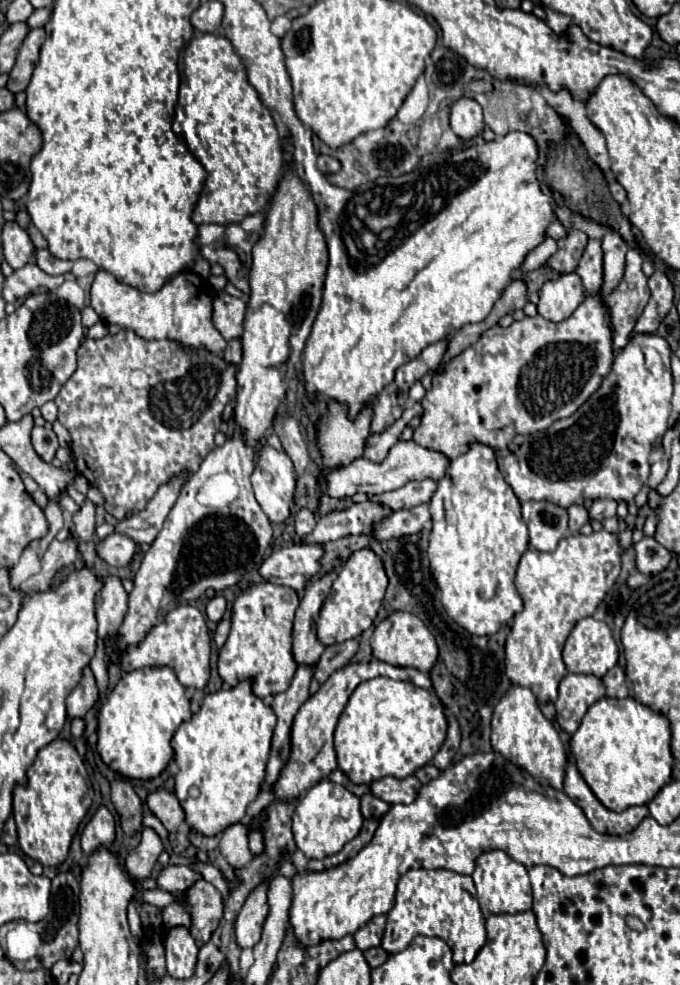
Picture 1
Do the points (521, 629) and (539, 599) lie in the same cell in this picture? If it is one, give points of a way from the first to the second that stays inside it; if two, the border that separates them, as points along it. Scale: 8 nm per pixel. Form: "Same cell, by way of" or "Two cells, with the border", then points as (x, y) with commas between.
Same cell, by way of (530, 613)

